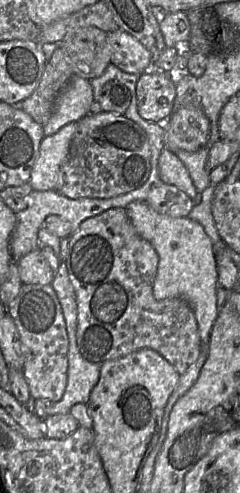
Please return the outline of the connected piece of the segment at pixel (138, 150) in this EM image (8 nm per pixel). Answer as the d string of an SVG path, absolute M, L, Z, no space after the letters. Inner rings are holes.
M110 112L87 116L77 122L55 190L71 199L108 199L134 191L151 171L151 147L146 132L134 121Z

